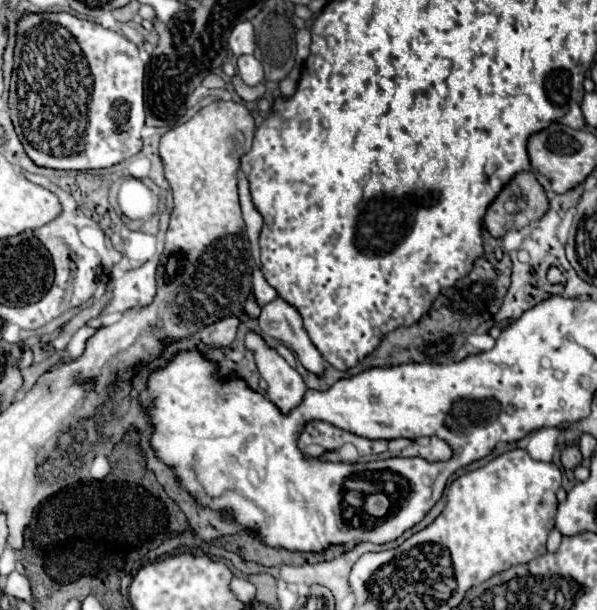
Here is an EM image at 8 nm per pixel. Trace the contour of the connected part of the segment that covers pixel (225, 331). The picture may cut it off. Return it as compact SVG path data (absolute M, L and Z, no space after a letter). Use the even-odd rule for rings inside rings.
M229 316L215 324L209 324L199 332L199 338L211 346L229 346L235 340L235 334L241 322L239 318L241 316Z

